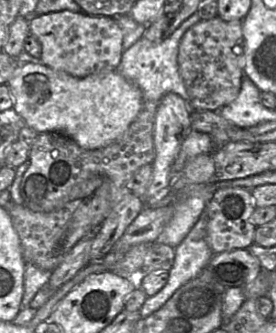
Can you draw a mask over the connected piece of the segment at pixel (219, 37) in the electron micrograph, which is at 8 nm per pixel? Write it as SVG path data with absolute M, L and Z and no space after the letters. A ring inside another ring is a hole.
M219 16L200 20L180 40L177 60L191 111L219 111L237 98L244 77L242 20L224 21Z

